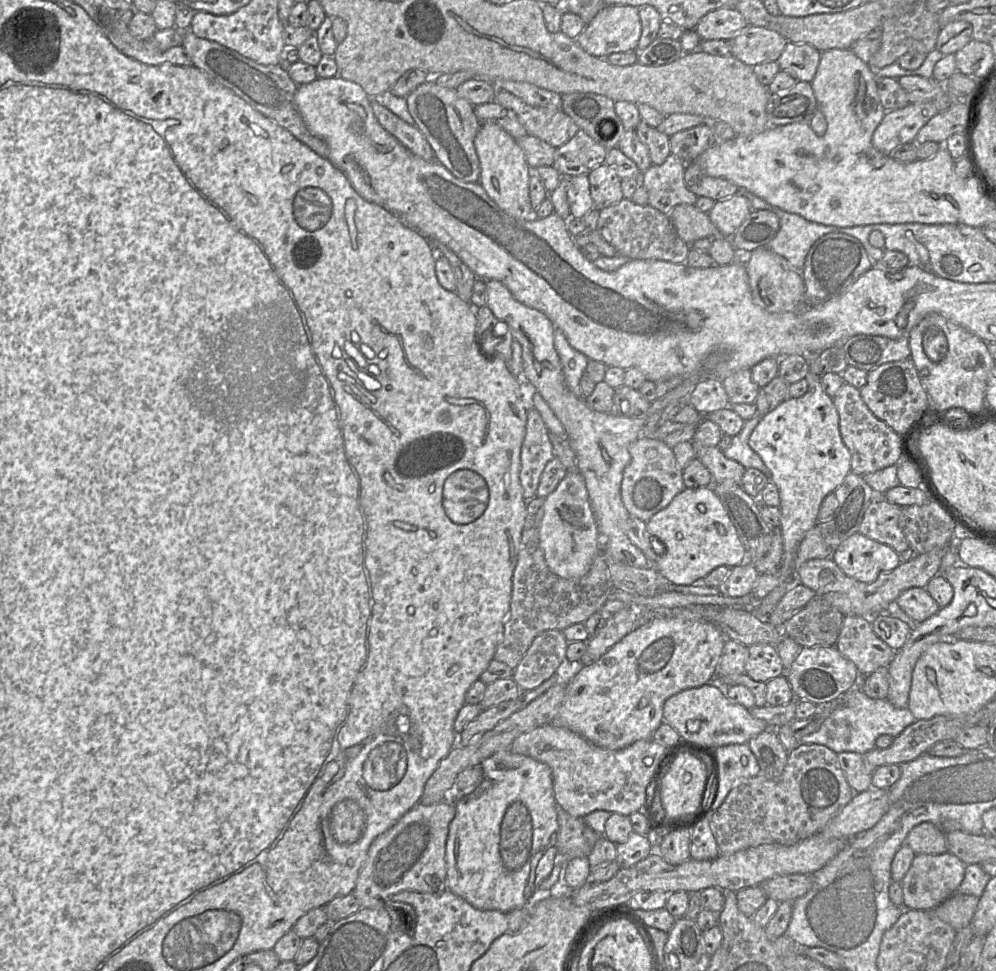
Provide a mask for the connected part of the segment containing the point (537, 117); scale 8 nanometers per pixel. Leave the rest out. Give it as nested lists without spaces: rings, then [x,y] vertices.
[[[497,90],[493,101],[513,110],[527,135],[535,136],[556,149],[572,139],[580,130],[563,110],[530,106],[505,90]]]

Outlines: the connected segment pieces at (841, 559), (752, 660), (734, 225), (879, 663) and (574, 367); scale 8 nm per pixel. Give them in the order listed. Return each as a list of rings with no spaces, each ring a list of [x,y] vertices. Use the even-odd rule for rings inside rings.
[[[859,532],[844,540],[831,558],[847,576],[864,583],[874,582],[881,573],[901,563],[899,553],[892,547]]]
[[[754,644],[748,647],[748,651],[745,674],[754,681],[766,683],[778,676],[785,676],[785,668],[775,645]]]
[[[733,195],[715,201],[714,206],[708,212],[708,216],[721,234],[730,238],[751,211],[750,201],[746,197]]]
[[[857,615],[844,617],[835,647],[842,656],[856,665],[860,676],[888,667],[896,654],[875,634],[870,619]]]
[[[560,329],[554,331],[554,345],[562,364],[567,387],[575,396],[582,398],[580,380],[585,373],[589,359],[569,344]]]

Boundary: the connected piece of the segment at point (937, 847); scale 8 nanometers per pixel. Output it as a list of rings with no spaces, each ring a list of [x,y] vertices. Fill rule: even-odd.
[[[924,822],[907,835],[905,844],[918,854],[943,854],[947,852],[945,834],[932,823]]]

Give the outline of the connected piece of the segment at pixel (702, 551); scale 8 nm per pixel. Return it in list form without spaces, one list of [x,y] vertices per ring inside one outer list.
[[[711,486],[684,488],[662,510],[647,522],[651,536],[659,538],[666,548],[663,556],[651,564],[663,577],[675,585],[692,585],[702,580],[715,568],[733,568],[746,562],[746,550],[721,500]]]

